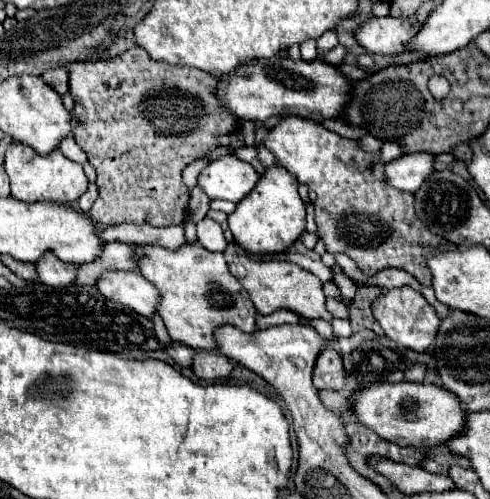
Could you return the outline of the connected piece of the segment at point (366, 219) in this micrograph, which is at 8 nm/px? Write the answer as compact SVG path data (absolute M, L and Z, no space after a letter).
M302 117L280 119L280 123L268 131L262 145L302 185L316 193L314 221L318 225L320 239L330 253L346 253L366 275L396 267L416 277L422 285L430 285L432 275L418 247L422 243L450 243L430 235L422 221L416 219L414 193L394 191L394 187L384 181L384 163L378 159L378 153L364 153L356 147L356 141L344 139L338 133Z

